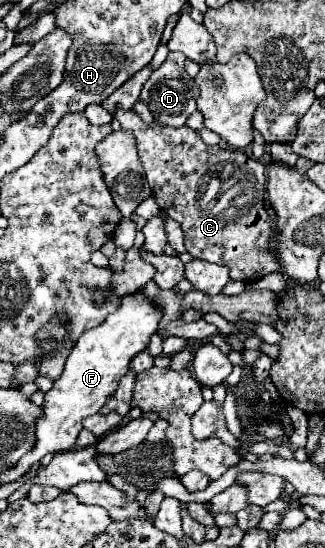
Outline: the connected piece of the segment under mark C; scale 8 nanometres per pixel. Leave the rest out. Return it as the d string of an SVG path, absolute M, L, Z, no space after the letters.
M115 111L113 119L119 121L123 129L135 135L139 157L153 191L153 199L169 217L173 217L181 225L185 235L185 247L193 257L227 265L231 267L231 279L243 279L249 283L253 279L257 281L263 275L277 271L279 265L275 261L273 221L265 209L267 179L265 179L265 167L261 161L249 157L243 151L221 149L217 145L207 147L201 141L201 137L189 127L173 129L159 123L147 125L141 121L141 117L135 111Z

